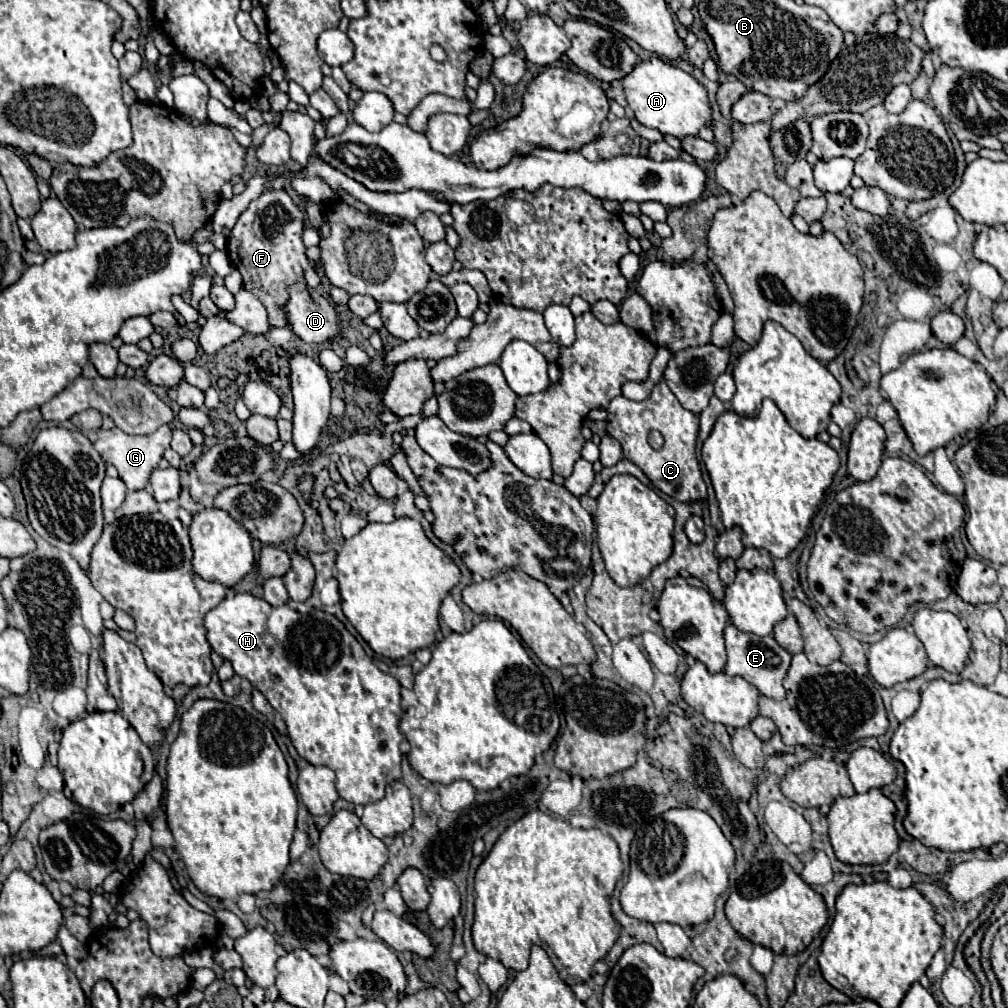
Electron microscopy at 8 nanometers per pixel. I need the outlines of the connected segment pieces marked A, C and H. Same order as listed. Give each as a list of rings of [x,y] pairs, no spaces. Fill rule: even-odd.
[[[656,56],[636,64],[634,70],[620,80],[620,84],[624,86],[628,106],[632,108],[636,120],[642,126],[656,128],[662,134],[672,134],[678,140],[682,140],[686,136],[698,136],[700,128],[714,124],[706,88],[698,84],[694,76]]]
[[[664,380],[654,384],[650,398],[642,402],[628,400],[624,396],[614,398],[608,406],[606,430],[622,444],[624,458],[634,462],[660,492],[680,502],[696,502],[706,498],[706,484],[702,480],[700,464],[696,458],[698,416],[680,406]],[[652,430],[658,430],[664,436],[664,446],[660,450],[654,450],[648,444],[648,434]]]
[[[236,594],[208,612],[206,628],[212,650],[228,660],[234,672],[258,688],[280,712],[298,754],[314,766],[328,766],[336,772],[336,790],[344,800],[362,806],[372,804],[384,798],[386,784],[400,780],[400,742],[404,740],[398,728],[402,716],[400,684],[374,666],[360,642],[336,616],[320,610],[300,614],[288,604],[274,608],[264,598]]]

